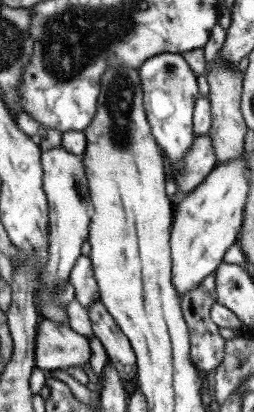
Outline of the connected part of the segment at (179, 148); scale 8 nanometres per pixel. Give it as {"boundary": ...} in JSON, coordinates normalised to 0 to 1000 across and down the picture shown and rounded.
{"boundary":[[[622,129],[575,143],[539,167],[551,214],[559,216],[559,255],[606,345],[669,415],[669,396],[724,388],[728,369],[768,337],[756,320],[756,269],[768,245],[787,235],[776,223],[772,182],[713,131]]]}

